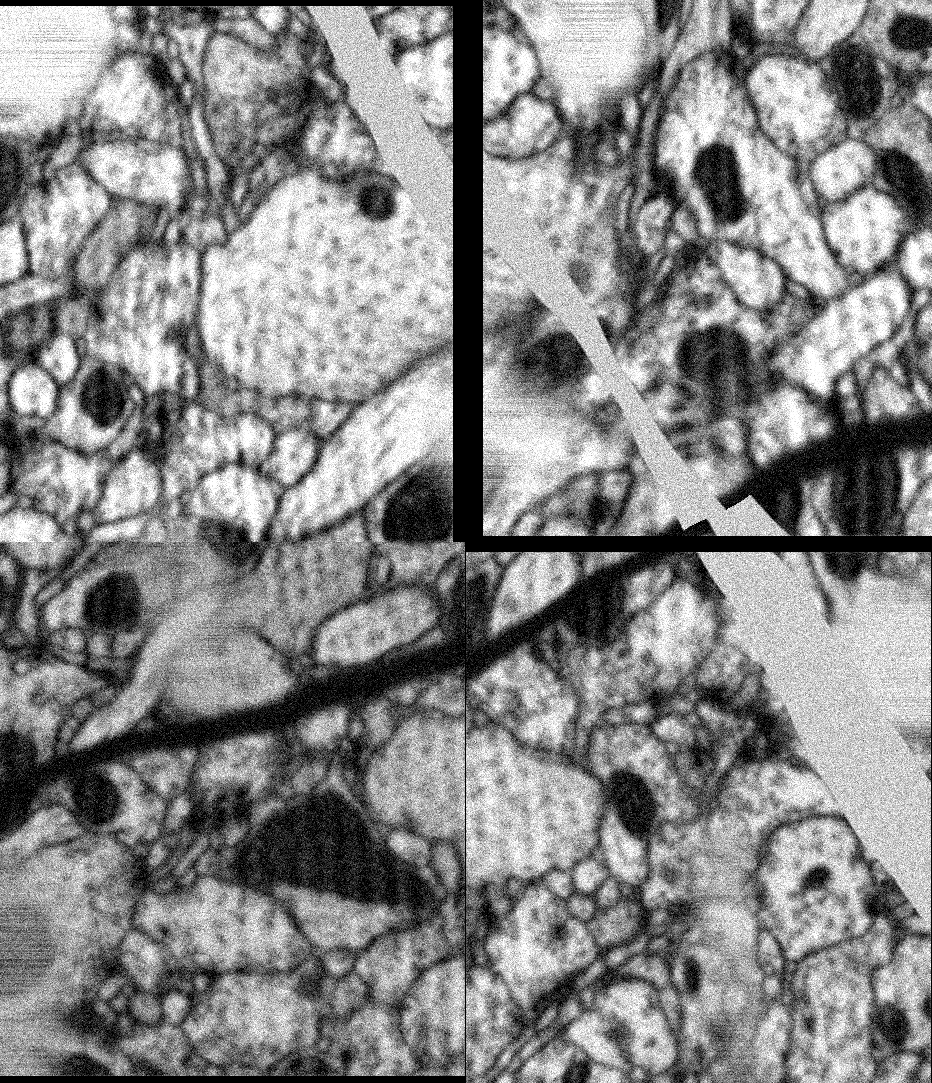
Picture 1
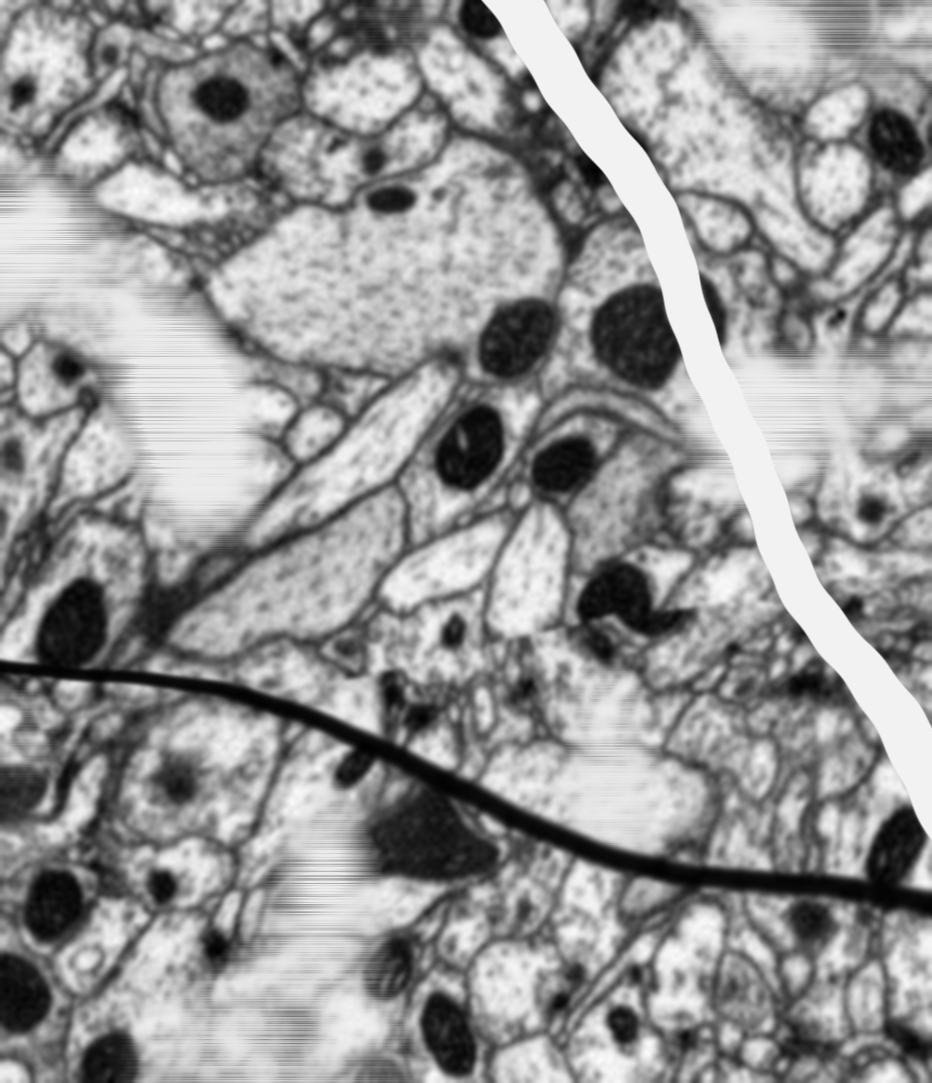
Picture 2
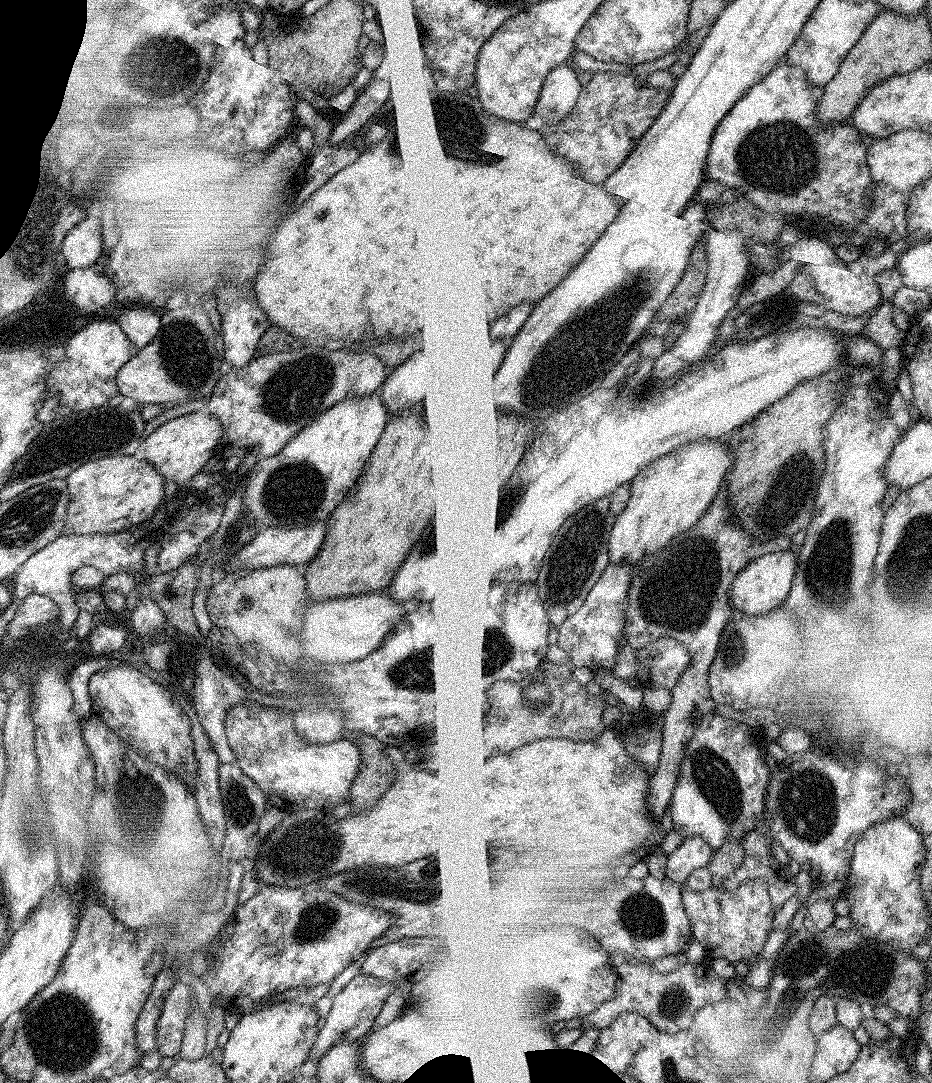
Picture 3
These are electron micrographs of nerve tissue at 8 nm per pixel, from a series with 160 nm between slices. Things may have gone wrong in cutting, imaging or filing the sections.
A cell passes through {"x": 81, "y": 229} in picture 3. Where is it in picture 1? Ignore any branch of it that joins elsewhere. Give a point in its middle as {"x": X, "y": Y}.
{"x": 4, "y": 255}

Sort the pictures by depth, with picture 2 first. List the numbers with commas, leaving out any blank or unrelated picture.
2, 1, 3

